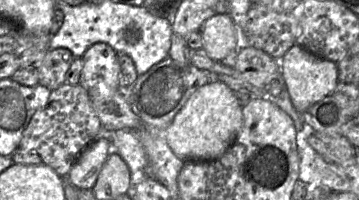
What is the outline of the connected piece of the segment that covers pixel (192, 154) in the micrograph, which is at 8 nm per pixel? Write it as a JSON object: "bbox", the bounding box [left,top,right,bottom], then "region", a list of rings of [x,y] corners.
{"bbox":[167,79,243,161],"region":[[[214,79],[196,90],[167,129],[168,145],[184,161],[207,161],[221,157],[234,142],[243,123],[243,107],[235,92]]]}

